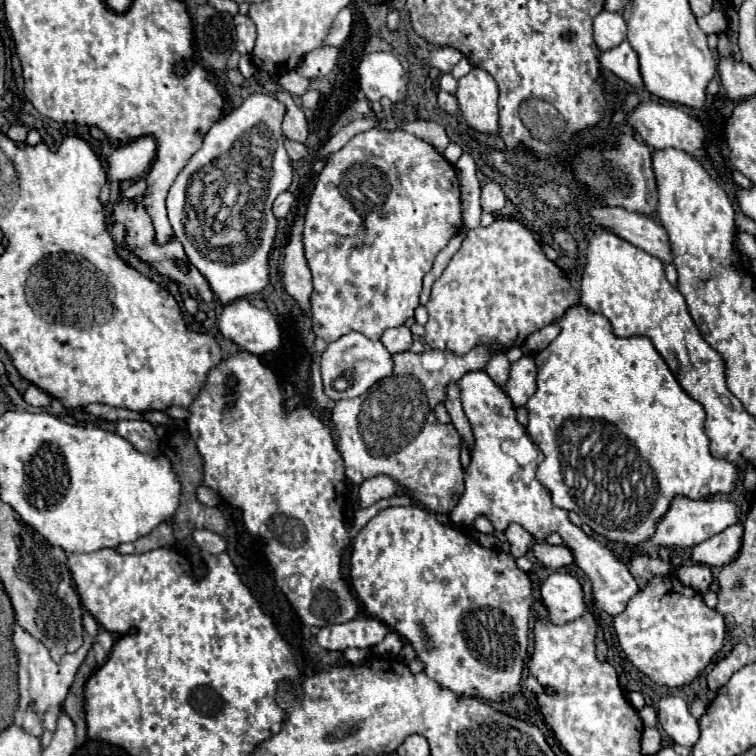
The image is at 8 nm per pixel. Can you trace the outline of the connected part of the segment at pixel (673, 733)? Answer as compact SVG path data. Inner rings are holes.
M666 696L658 702L658 722L674 742L688 748L692 748L696 744L696 736L700 736L698 720L678 696Z

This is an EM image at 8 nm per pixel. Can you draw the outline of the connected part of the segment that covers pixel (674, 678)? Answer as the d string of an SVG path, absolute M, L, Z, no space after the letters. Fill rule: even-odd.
M656 576L654 580L650 580L648 586L628 602L628 608L614 618L614 628L628 660L654 682L668 688L680 688L690 684L718 654L726 636L724 618L716 610L708 608L696 590L680 584L674 576Z

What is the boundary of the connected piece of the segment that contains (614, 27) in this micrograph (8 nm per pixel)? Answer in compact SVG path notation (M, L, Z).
M602 10L594 18L594 42L600 50L612 50L626 40L626 22L620 14Z

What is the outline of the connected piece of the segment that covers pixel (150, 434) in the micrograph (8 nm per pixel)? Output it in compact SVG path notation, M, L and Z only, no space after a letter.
M124 420L116 424L118 436L126 438L138 452L152 452L158 448L158 436L154 426L142 420Z

